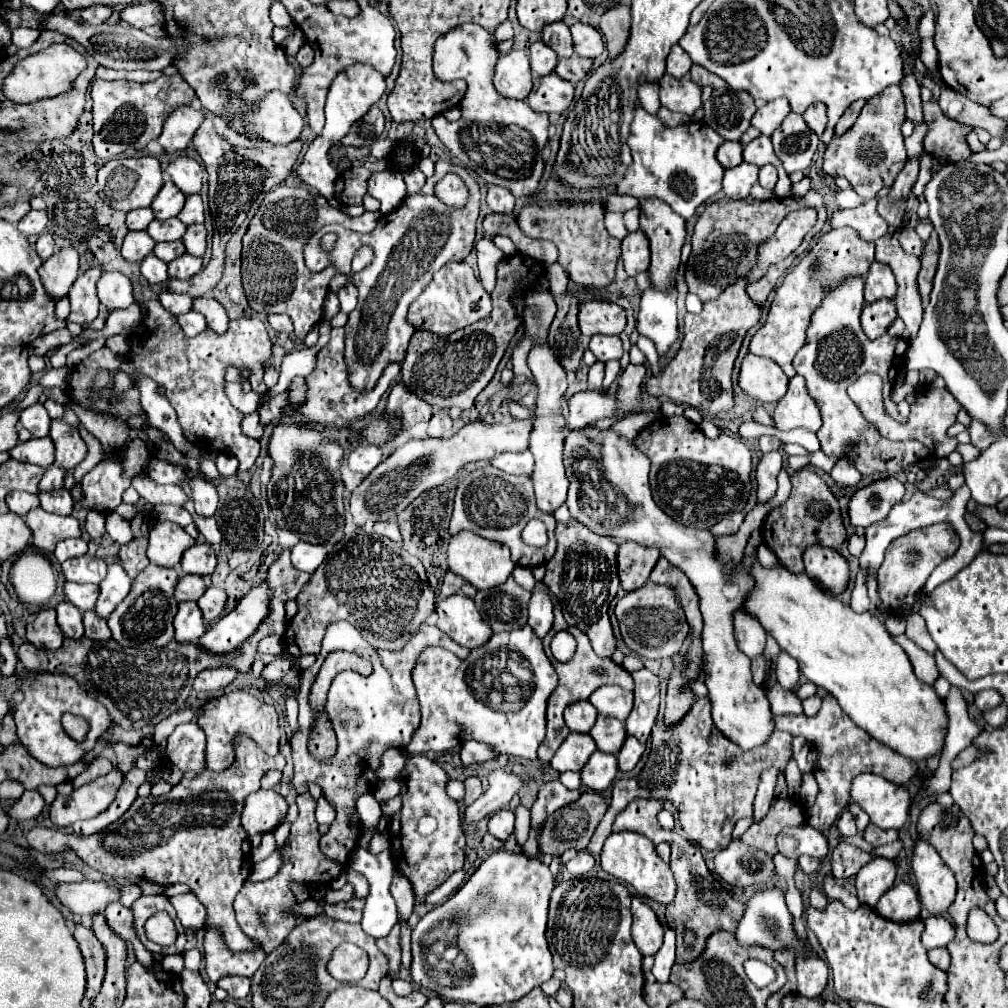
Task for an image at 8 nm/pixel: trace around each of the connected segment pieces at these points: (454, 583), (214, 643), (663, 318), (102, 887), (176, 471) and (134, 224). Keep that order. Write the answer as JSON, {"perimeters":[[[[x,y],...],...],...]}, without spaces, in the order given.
{"perimeters":[[[[447,573],[445,579],[443,579],[443,585],[441,585],[441,595],[443,597],[453,595],[453,593],[457,593],[461,589],[461,585],[463,585],[463,579],[461,577],[455,577],[453,573]]],[[[259,581],[251,591],[239,599],[237,607],[221,617],[213,627],[199,637],[197,645],[211,655],[227,655],[239,649],[259,629],[269,613],[271,589],[267,581]]],[[[669,285],[667,289],[647,289],[641,297],[641,311],[637,319],[637,331],[647,335],[657,345],[659,355],[669,351],[677,341],[677,289]]],[[[83,881],[83,883],[57,883],[57,899],[77,915],[103,913],[105,905],[119,901],[119,891],[105,885],[103,881]]],[[[157,457],[149,459],[149,467],[147,467],[147,469],[149,469],[149,475],[151,475],[157,483],[161,483],[161,485],[165,485],[165,483],[181,485],[181,483],[185,481],[185,469],[183,469],[183,467],[169,465],[169,463],[165,463],[165,461],[157,459]]],[[[135,209],[135,211],[127,213],[129,231],[145,231],[151,221],[153,221],[153,211],[151,209]]]]}

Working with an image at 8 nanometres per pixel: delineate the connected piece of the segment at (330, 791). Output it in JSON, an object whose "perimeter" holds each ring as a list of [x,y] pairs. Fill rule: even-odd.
{"perimeter":[[[337,621],[337,623],[331,623],[331,625],[327,627],[327,633],[325,633],[325,639],[323,639],[321,653],[319,653],[319,657],[317,657],[317,663],[315,663],[313,667],[309,667],[309,669],[303,673],[303,677],[301,677],[299,695],[297,695],[297,701],[299,701],[299,727],[301,727],[301,729],[299,729],[299,733],[297,733],[295,737],[291,737],[293,761],[295,761],[295,779],[293,779],[293,785],[297,787],[299,793],[303,793],[303,791],[307,791],[307,781],[315,781],[315,783],[319,783],[319,785],[323,787],[323,795],[327,795],[327,799],[333,801],[335,811],[337,811],[337,817],[335,817],[333,825],[329,827],[329,831],[321,837],[321,851],[323,851],[327,857],[337,859],[339,863],[345,863],[345,861],[349,859],[349,853],[353,853],[353,849],[355,849],[355,845],[357,845],[359,831],[361,831],[361,827],[359,827],[359,817],[355,817],[355,815],[351,813],[351,809],[355,807],[355,799],[361,795],[361,781],[359,781],[359,777],[363,775],[363,771],[367,769],[367,765],[369,765],[369,761],[371,761],[371,769],[373,769],[373,771],[371,771],[371,787],[367,787],[367,789],[373,789],[373,787],[375,787],[375,781],[377,781],[377,779],[375,779],[375,769],[379,767],[379,759],[381,759],[381,755],[385,753],[385,749],[389,749],[389,747],[395,747],[395,749],[405,747],[405,745],[411,741],[413,731],[419,727],[419,717],[421,717],[421,715],[419,715],[419,701],[417,701],[417,697],[415,697],[415,685],[413,685],[413,681],[411,681],[411,669],[415,667],[415,661],[417,661],[419,653],[421,653],[425,647],[429,647],[429,645],[445,647],[445,649],[453,651],[453,653],[455,653],[457,657],[461,657],[461,659],[465,659],[465,657],[469,655],[469,649],[467,649],[467,647],[461,647],[459,643],[451,641],[451,637],[447,637],[441,629],[431,627],[431,625],[427,625],[427,623],[423,623],[423,625],[419,627],[419,631],[411,637],[411,641],[409,641],[401,651],[379,651],[379,649],[373,649],[373,645],[369,645],[369,643],[363,639],[363,635],[361,635],[355,627],[351,627],[347,621]],[[333,651],[349,651],[349,653],[355,653],[355,655],[359,655],[359,657],[371,661],[371,663],[375,665],[375,671],[373,671],[373,675],[369,675],[369,677],[363,677],[363,675],[359,675],[359,673],[355,673],[355,671],[341,671],[341,673],[333,679],[331,689],[329,689],[329,693],[327,693],[327,715],[329,715],[329,721],[331,721],[331,725],[333,725],[333,729],[335,729],[335,735],[337,735],[337,751],[335,751],[335,755],[333,755],[331,759],[317,761],[317,759],[309,753],[309,735],[311,735],[313,725],[315,725],[315,713],[313,713],[313,709],[311,709],[311,705],[309,705],[309,691],[311,691],[311,685],[313,685],[317,673],[319,673],[321,663],[323,663],[325,657],[327,657],[329,653],[333,653]],[[335,711],[341,711],[341,723],[335,721],[335,719],[337,719]]]}

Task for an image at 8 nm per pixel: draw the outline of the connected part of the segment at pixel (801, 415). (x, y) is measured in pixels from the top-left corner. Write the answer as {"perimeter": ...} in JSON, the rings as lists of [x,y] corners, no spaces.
{"perimeter":[[[795,375],[789,379],[787,395],[777,403],[775,409],[775,427],[789,431],[795,427],[805,427],[809,431],[817,431],[821,427],[821,413],[817,403],[809,397],[803,377]]]}

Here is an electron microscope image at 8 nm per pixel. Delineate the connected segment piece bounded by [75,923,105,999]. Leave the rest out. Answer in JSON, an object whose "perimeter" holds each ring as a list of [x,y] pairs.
{"perimeter":[[[83,923],[77,925],[75,941],[79,943],[79,949],[85,959],[85,969],[87,969],[85,997],[93,999],[99,993],[101,981],[105,975],[105,951],[103,951],[103,945],[93,937],[93,931],[89,929],[89,925],[83,925]]]}

